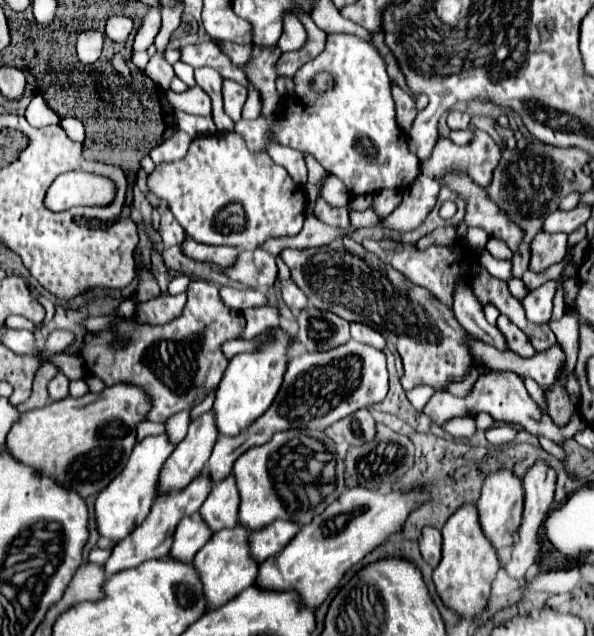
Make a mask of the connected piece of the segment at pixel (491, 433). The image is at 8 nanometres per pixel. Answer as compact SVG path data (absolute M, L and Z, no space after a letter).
M508 424L495 426L486 431L486 439L495 445L511 442L517 434L517 431Z

